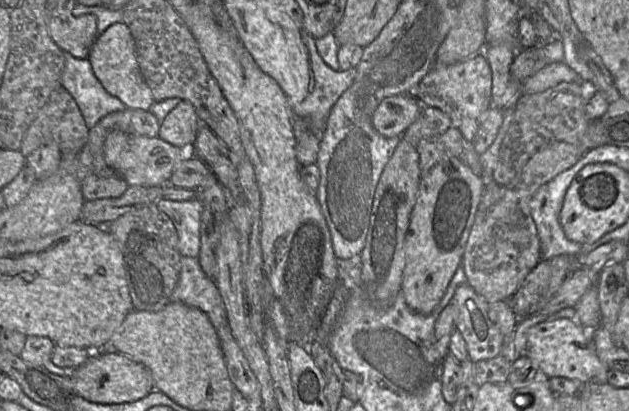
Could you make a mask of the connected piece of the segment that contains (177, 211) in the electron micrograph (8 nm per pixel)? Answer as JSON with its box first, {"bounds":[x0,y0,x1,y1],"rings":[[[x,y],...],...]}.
{"bounds":[158,196,203,258],"rings":[[[198,196],[194,199],[175,201],[158,199],[159,210],[173,222],[178,234],[178,250],[181,256],[198,258],[200,252],[200,223],[203,205]]]}

